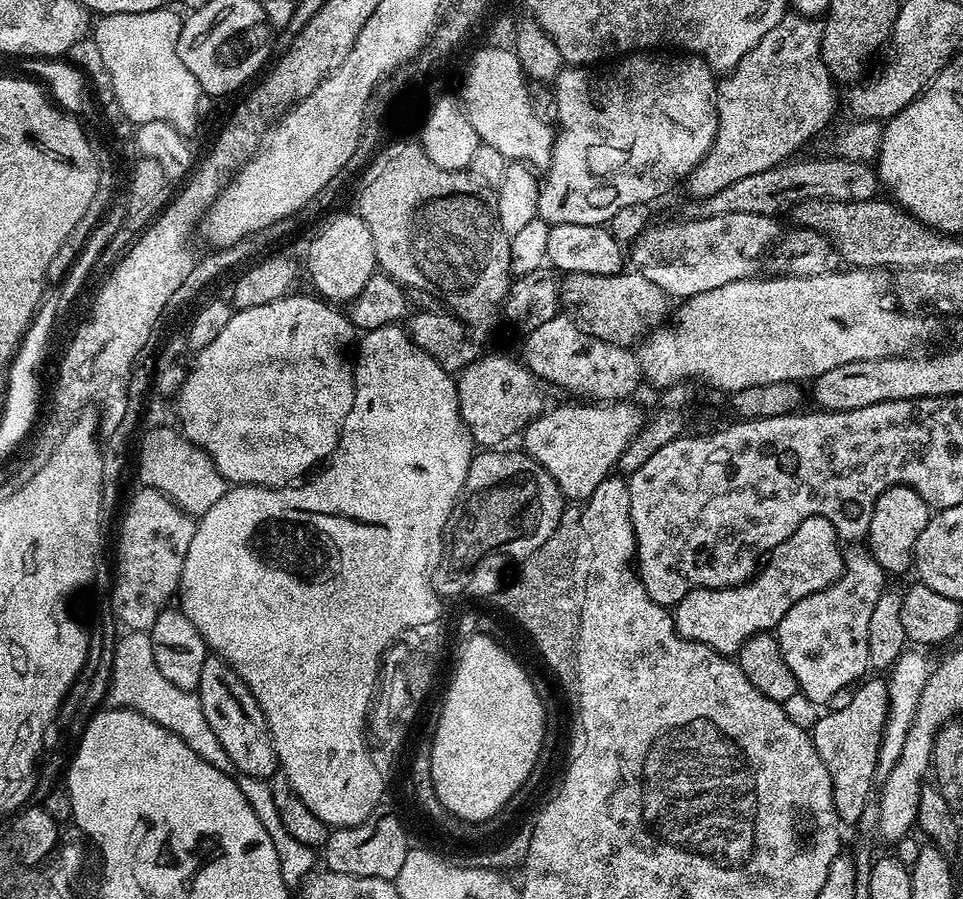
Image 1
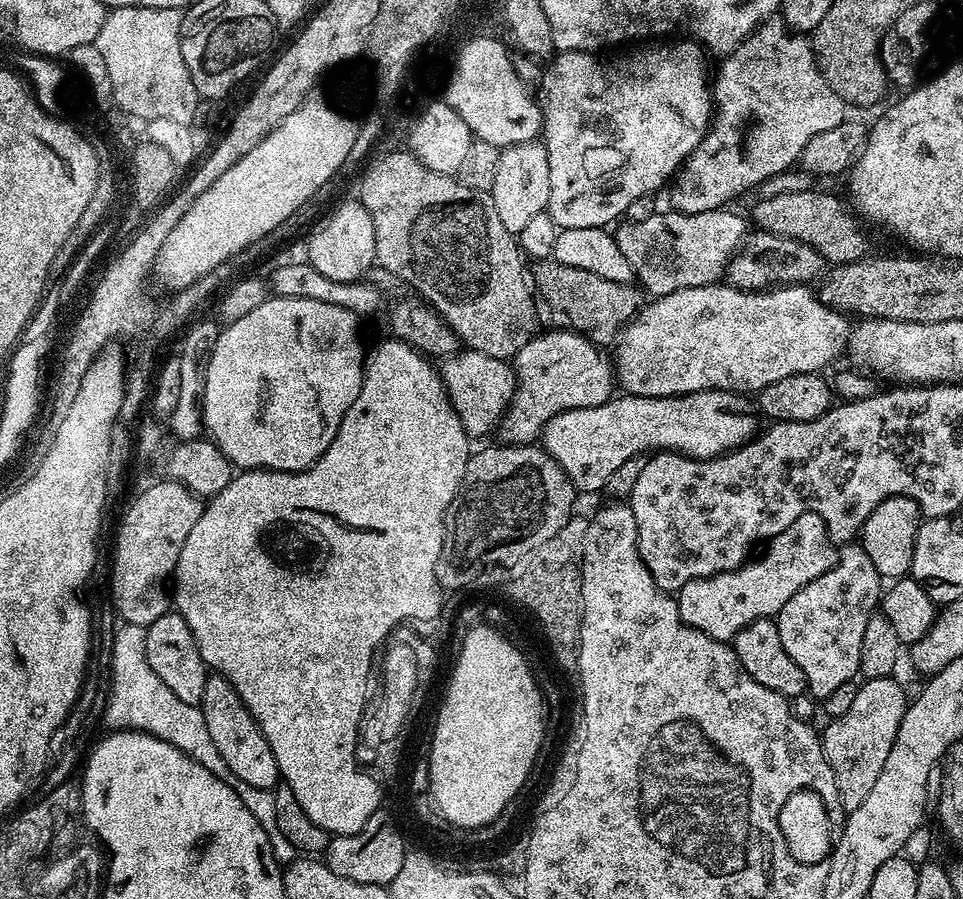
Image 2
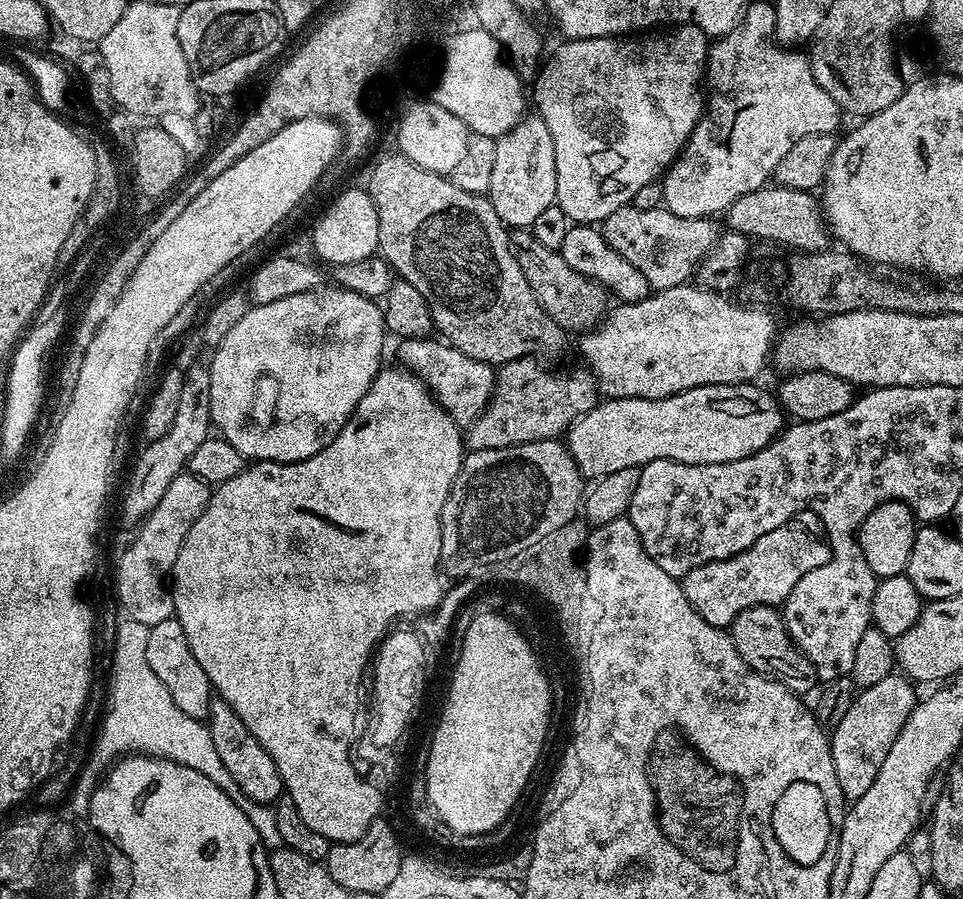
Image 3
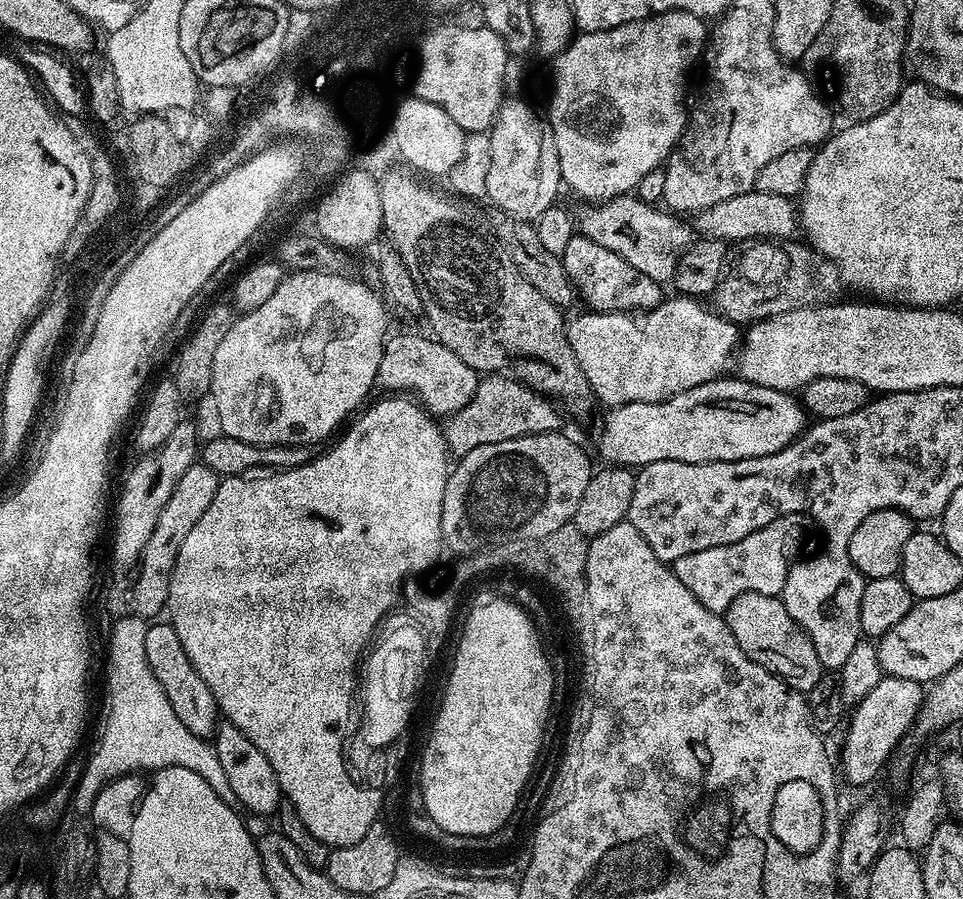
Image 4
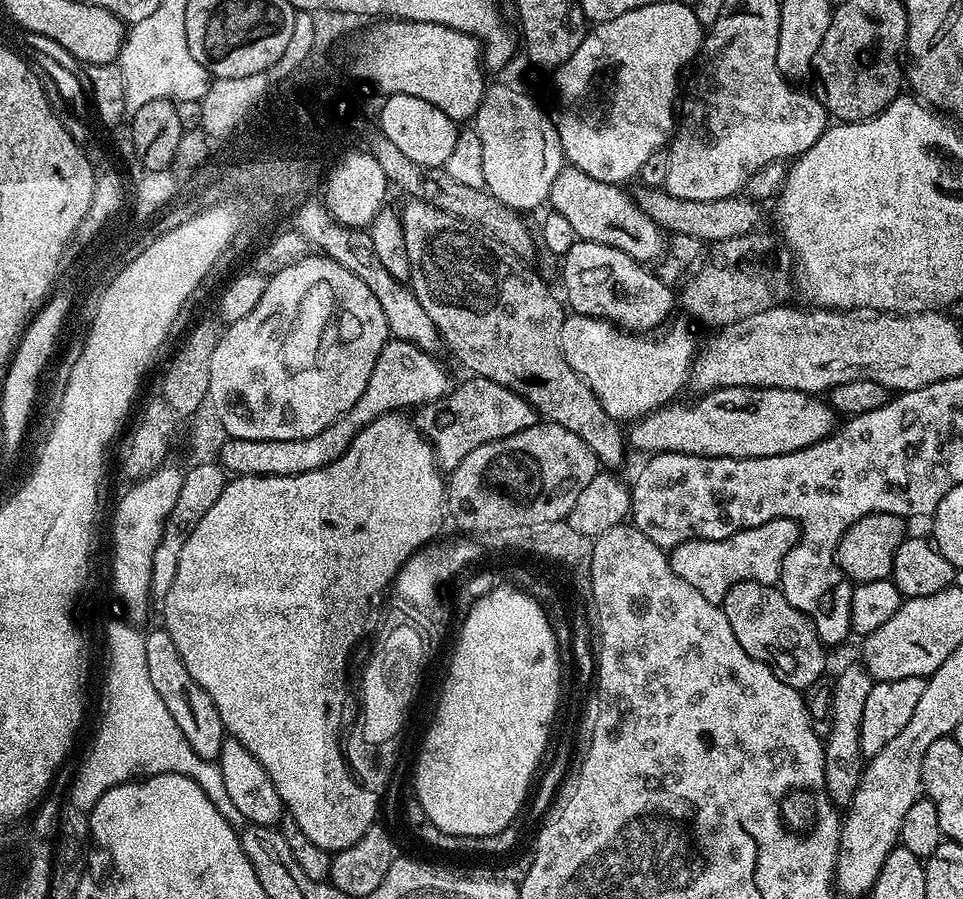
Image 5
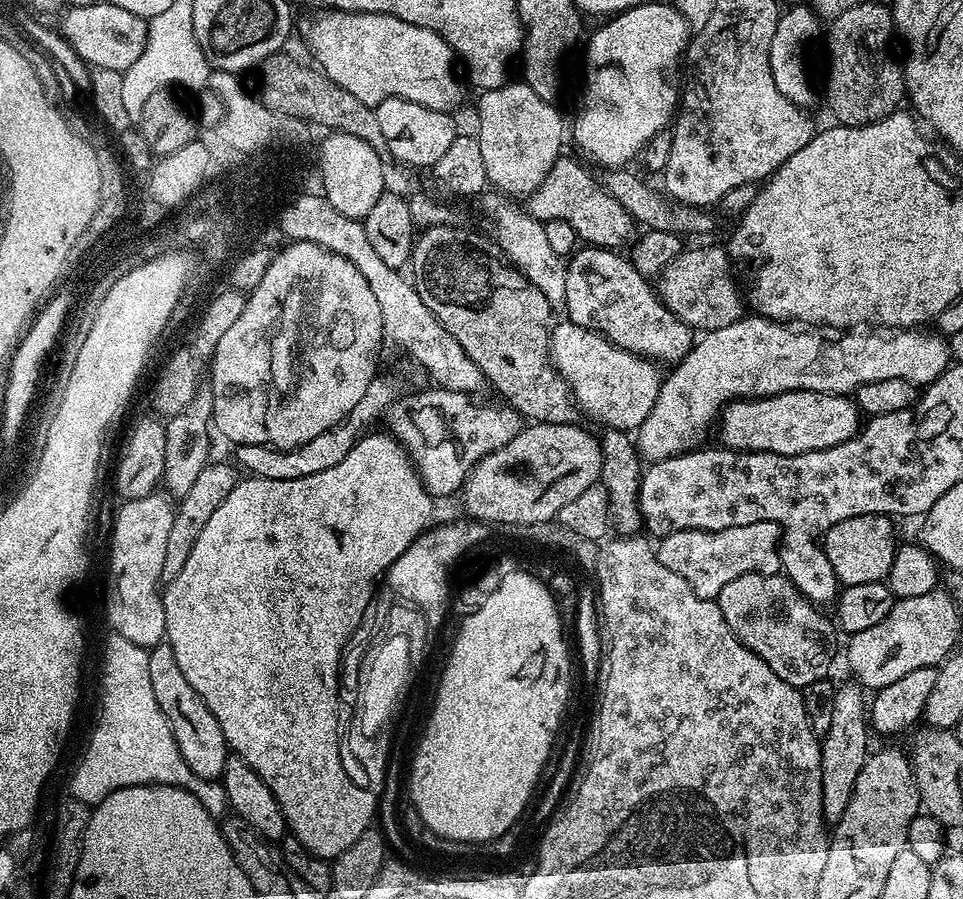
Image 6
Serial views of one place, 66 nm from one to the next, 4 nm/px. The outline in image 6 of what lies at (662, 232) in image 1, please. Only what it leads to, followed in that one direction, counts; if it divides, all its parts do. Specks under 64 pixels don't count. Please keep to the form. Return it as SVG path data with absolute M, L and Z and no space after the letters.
M559 158L554 162L540 188L527 197L526 211L536 220L570 222L577 237L588 246L620 250L623 244L631 245L634 240L632 215L609 194L597 177L595 180L576 160Z

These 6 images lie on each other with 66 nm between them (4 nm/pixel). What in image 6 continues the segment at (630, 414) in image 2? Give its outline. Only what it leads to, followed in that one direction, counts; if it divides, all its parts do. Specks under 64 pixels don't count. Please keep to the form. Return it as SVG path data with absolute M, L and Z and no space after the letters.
M810 390L733 400L724 406L718 417L719 443L723 447L733 448L736 452L773 452L783 456L797 456L803 452L826 450L830 446L838 446L856 435L861 427L862 413L851 395Z

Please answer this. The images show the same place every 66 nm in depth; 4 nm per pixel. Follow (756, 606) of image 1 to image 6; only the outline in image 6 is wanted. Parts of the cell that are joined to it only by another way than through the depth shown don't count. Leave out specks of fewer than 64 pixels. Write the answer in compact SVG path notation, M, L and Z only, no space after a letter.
M750 522L750 526L730 526L726 530L678 530L663 537L655 545L656 556L682 578L698 598L715 600L726 582L742 578L742 574L777 575L781 571L780 545L782 529L774 522Z

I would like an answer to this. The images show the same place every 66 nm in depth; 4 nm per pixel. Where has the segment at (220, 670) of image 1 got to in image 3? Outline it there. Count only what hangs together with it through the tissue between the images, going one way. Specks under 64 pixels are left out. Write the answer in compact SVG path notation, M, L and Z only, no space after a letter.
M213 699L208 719L206 721L210 730L210 738L214 738L214 747L218 749L218 758L222 758L222 766L230 773L230 778L238 782L238 790L242 790L244 800L253 800L256 804L275 805L276 800L284 792L284 783L278 774L278 766L274 766L274 758L262 750L262 742L246 730L246 722L234 714L224 700Z

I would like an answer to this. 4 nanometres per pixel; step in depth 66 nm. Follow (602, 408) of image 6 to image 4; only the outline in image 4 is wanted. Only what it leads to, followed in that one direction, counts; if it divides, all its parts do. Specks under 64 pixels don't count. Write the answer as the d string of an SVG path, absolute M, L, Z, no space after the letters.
M672 294L672 297L661 299L658 306L649 308L642 312L593 312L584 310L581 316L576 316L567 321L568 341L574 350L574 358L578 358L578 366L582 366L582 374L586 374L586 382L590 382L592 395L604 406L615 406L617 404L629 404L630 402L662 402L674 398L674 394L682 394L702 382L710 382L725 375L724 367L729 367L730 361L735 357L741 343L742 332L733 320L721 316L715 308L709 306L703 299L686 296L683 294Z

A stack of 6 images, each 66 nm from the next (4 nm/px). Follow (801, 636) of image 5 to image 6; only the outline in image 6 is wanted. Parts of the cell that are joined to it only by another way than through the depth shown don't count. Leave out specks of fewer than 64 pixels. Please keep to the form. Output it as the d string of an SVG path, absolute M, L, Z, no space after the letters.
M742 574L734 582L726 582L715 599L726 618L726 626L746 645L782 682L803 690L810 682L818 682L829 675L832 651L836 648L837 629L833 621L823 616L821 609L807 600L791 584L787 576L777 574Z

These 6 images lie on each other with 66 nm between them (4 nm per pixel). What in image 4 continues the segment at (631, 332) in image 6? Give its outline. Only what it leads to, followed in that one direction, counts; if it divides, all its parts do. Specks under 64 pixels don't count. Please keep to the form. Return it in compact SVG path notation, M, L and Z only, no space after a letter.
M579 234L572 236L562 259L573 289L593 312L642 312L661 302L661 281L642 274L642 270L634 270L626 258L618 258L614 250L606 250L606 246L590 242L590 238Z

